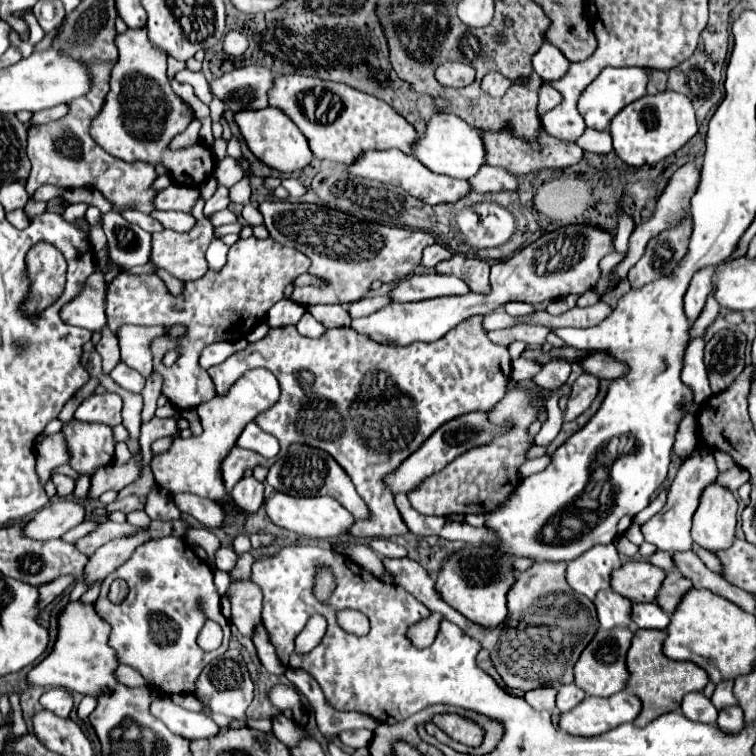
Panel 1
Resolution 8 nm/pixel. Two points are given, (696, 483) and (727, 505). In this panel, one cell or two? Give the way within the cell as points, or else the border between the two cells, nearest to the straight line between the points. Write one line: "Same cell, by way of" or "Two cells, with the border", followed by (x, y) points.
Two cells, with the border (694, 543), (690, 535), (693, 516), (699, 507), (702, 493), (716, 483)

